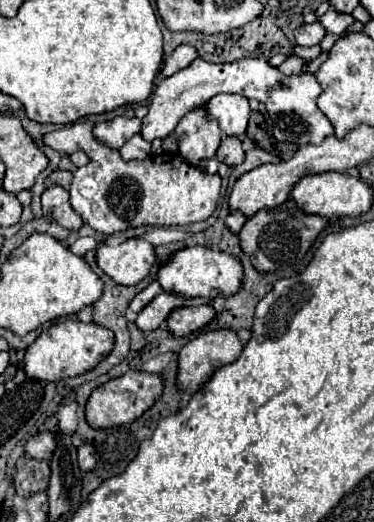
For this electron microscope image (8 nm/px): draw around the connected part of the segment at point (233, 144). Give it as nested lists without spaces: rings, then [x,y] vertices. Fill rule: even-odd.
[[[223,136],[221,146],[217,150],[217,160],[227,166],[237,166],[245,160],[245,152],[241,148],[241,138],[237,136]]]

